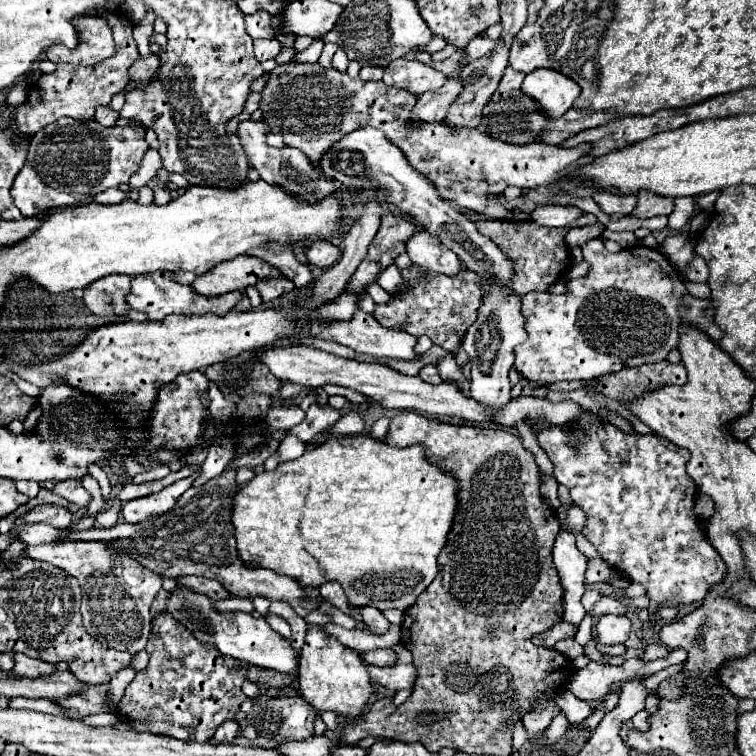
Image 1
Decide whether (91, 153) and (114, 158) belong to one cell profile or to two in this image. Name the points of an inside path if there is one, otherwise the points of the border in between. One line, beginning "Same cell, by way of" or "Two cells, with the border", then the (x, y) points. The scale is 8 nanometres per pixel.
Same cell, by way of (113, 143), (117, 150)

